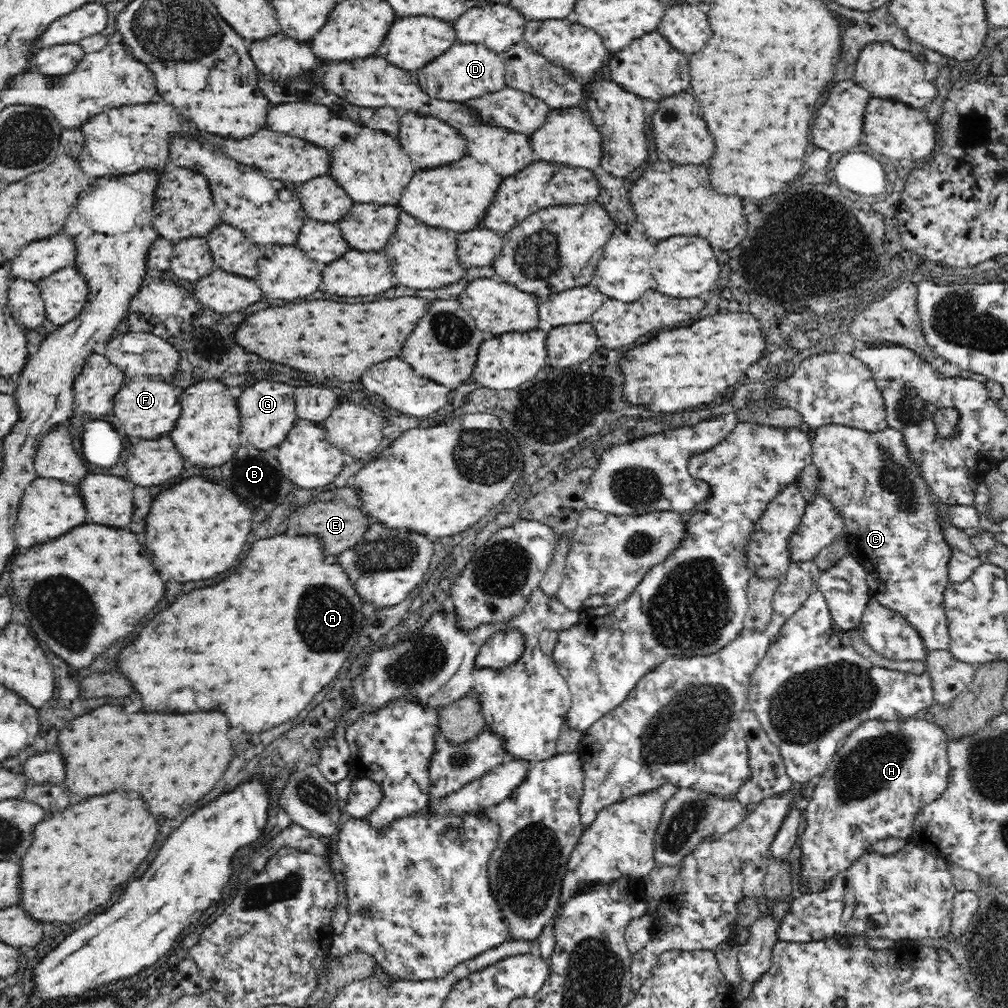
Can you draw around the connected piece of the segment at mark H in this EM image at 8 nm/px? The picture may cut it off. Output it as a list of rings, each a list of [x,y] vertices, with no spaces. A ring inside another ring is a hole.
[[[908,717],[898,721],[866,721],[857,726],[846,738],[844,746],[832,757],[829,762],[826,772],[820,775],[818,785],[813,790],[813,795],[806,809],[806,828],[801,836],[801,850],[802,850],[802,866],[804,866],[805,878],[809,878],[813,885],[812,891],[824,889],[826,884],[830,882],[834,874],[845,871],[857,858],[868,851],[870,841],[875,841],[887,836],[898,836],[906,840],[907,836],[911,833],[912,821],[914,814],[921,809],[922,806],[929,802],[935,801],[940,798],[940,795],[946,790],[948,782],[949,766],[947,761],[947,742],[948,736],[944,726],[941,723],[932,722],[922,718]]]

